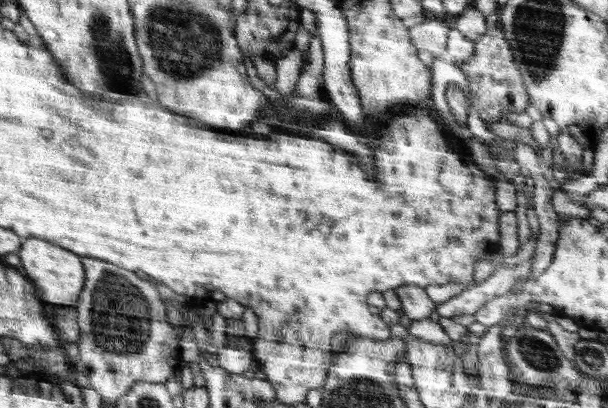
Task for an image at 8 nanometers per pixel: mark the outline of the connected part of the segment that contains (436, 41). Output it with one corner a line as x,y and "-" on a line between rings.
440,18
428,19
410,27
411,40
416,48
430,52
433,57
444,57
450,26

